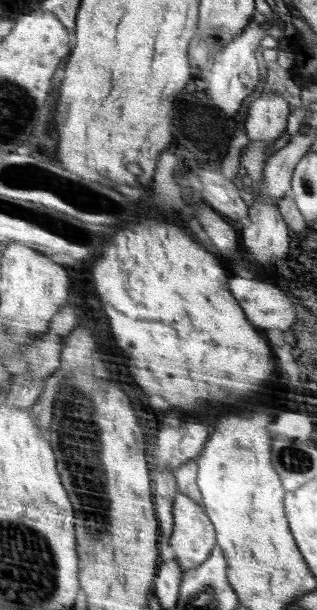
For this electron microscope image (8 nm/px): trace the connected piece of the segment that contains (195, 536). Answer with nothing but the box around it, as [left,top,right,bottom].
[171,494,218,571]

